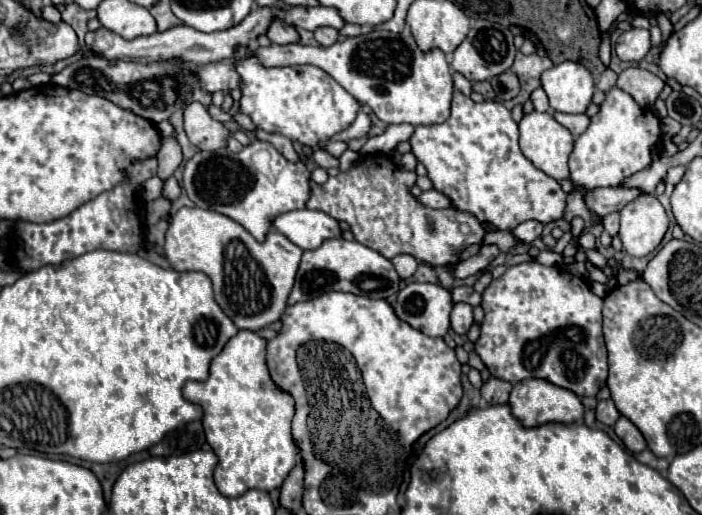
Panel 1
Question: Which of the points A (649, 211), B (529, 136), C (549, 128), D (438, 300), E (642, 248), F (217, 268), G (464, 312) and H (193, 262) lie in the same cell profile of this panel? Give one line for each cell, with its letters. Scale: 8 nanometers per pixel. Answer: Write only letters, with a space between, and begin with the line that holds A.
A E
B C
D
F H
G

